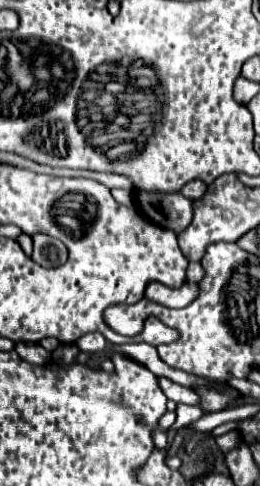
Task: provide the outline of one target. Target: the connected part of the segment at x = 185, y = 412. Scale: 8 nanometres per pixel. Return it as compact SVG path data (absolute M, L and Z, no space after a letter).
M177 404L175 412L176 421L170 429L166 430L166 433L170 430L178 430L183 426L189 425L204 415L204 412L200 407L185 404Z

